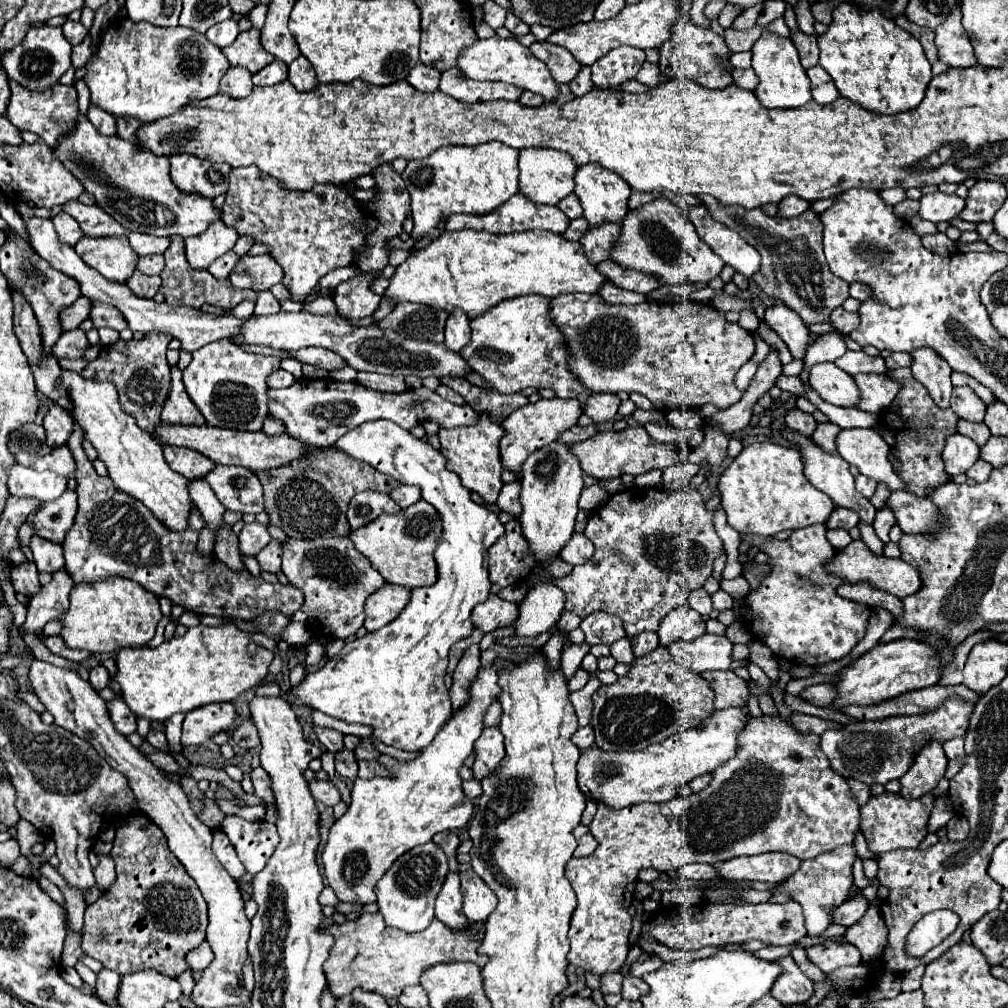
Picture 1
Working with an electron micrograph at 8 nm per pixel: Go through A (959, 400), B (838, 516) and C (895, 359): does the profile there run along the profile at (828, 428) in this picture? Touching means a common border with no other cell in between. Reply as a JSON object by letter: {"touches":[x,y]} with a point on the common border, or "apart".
{"A":"apart","B":"apart","C":"apart"}

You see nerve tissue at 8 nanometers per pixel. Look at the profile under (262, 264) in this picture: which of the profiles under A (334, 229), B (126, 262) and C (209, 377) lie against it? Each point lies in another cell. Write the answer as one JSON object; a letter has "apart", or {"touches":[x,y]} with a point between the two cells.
{"A":{"touches":[278,263]},"B":"apart","C":"apart"}

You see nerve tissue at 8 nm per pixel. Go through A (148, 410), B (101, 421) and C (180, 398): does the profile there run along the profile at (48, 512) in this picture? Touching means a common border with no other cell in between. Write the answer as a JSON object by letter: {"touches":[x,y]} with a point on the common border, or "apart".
{"A":"apart","B":"apart","C":"apart"}

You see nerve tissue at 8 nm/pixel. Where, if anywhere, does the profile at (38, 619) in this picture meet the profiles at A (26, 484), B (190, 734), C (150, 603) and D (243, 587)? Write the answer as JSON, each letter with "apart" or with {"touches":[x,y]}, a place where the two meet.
{"A":"apart","B":"apart","C":{"touches":[69,603]},"D":{"touches":[69,576]}}

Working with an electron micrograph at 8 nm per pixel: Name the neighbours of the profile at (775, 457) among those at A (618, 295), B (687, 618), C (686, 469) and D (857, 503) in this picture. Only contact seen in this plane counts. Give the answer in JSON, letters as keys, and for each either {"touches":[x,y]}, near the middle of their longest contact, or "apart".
{"A":"apart","B":"apart","C":"apart","D":{"touches":[811,482]}}

